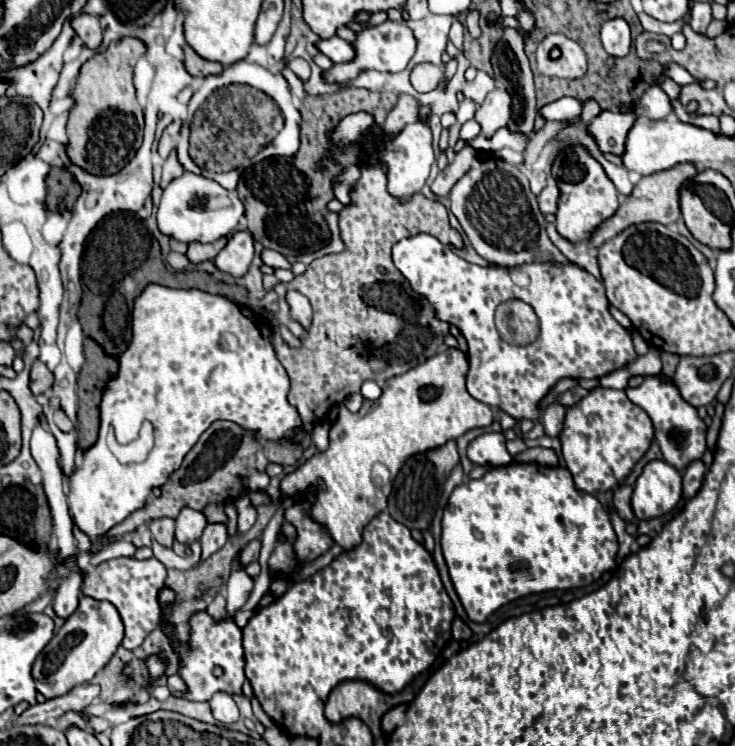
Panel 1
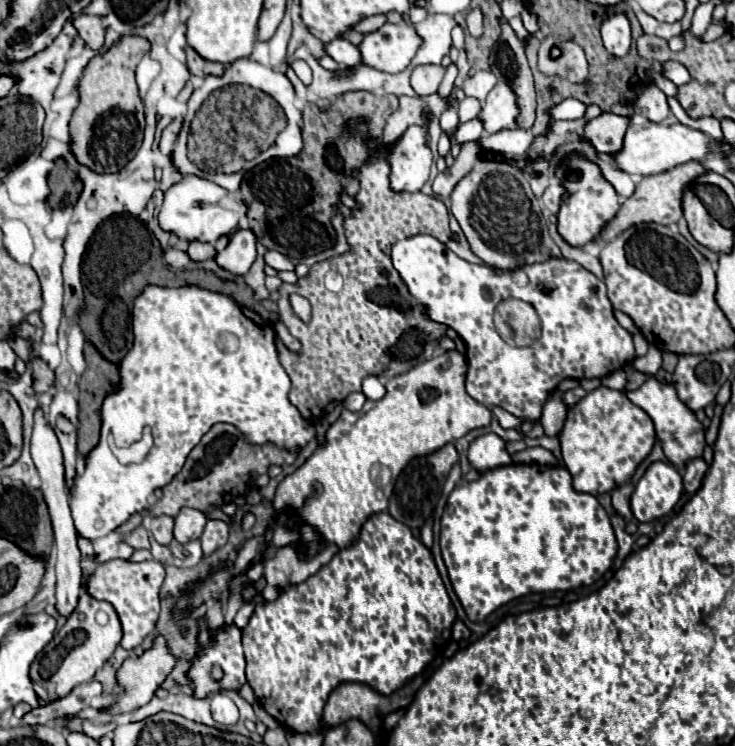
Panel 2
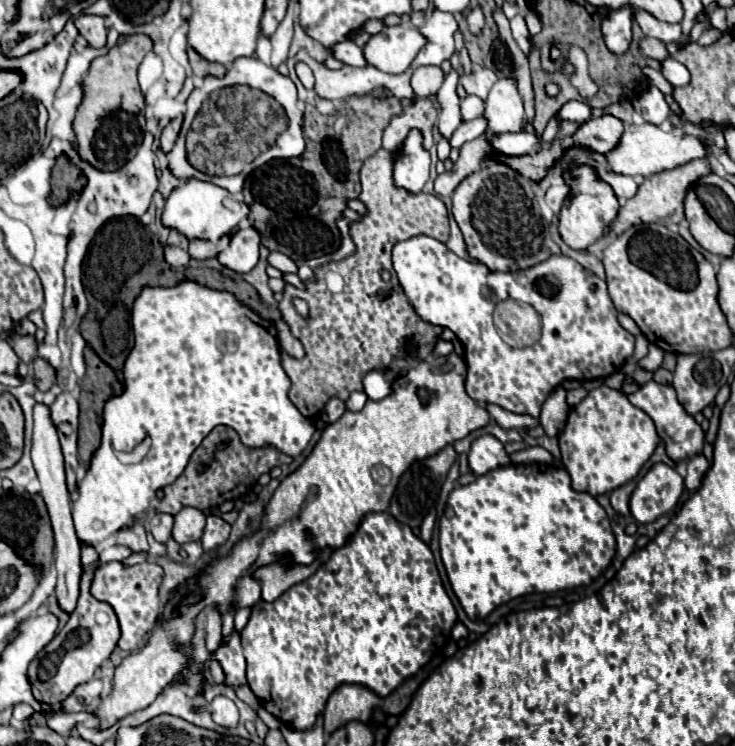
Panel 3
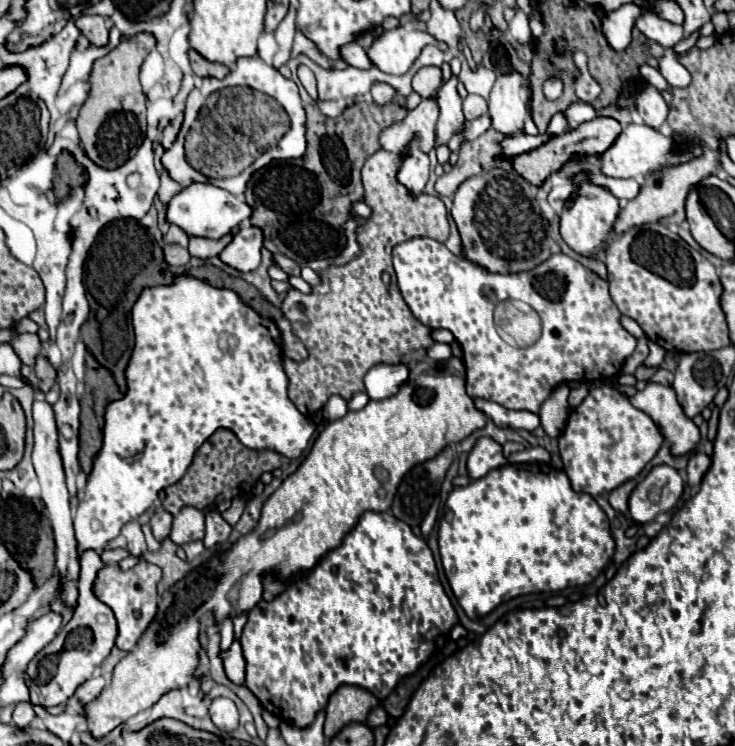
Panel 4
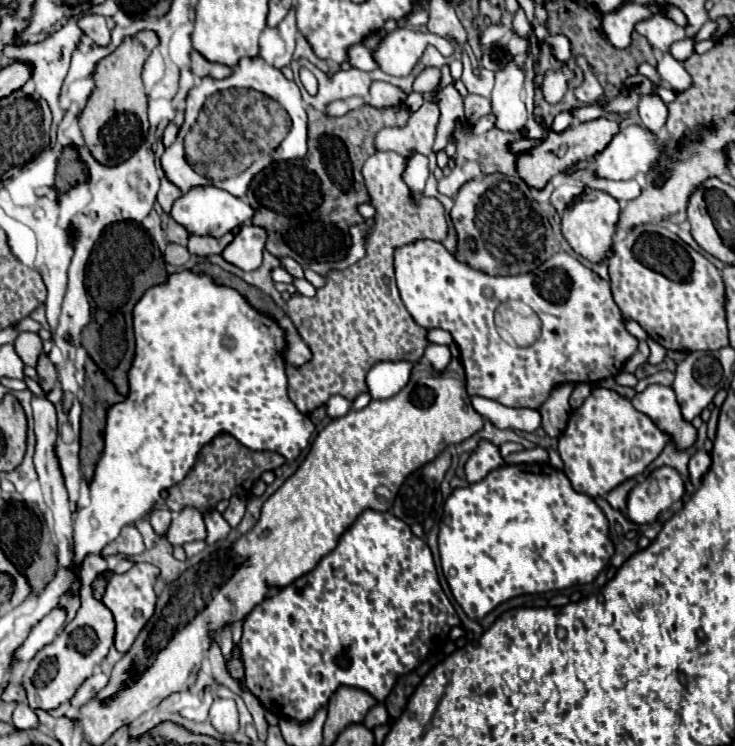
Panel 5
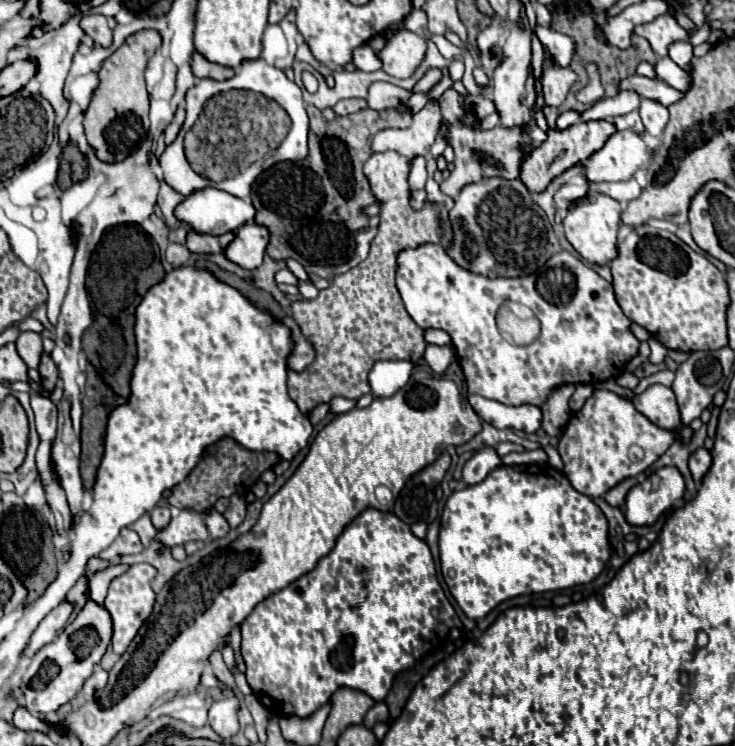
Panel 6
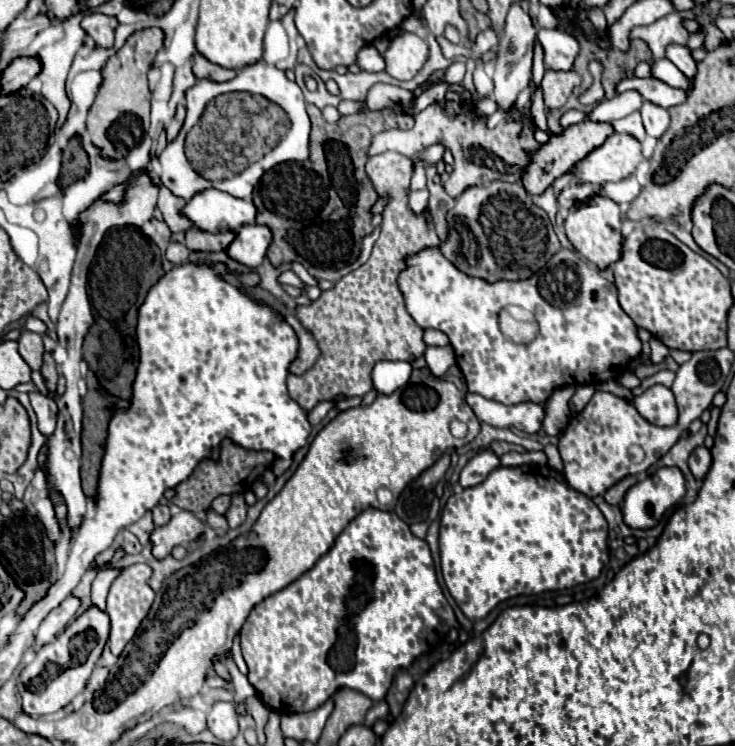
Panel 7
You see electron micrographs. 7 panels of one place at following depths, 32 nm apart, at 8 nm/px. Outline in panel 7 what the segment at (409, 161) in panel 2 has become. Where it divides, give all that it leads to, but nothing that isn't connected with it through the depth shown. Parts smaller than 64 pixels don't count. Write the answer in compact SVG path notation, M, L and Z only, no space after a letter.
M416 164L410 190L422 190L422 188L426 188L426 172L424 172L424 164Z

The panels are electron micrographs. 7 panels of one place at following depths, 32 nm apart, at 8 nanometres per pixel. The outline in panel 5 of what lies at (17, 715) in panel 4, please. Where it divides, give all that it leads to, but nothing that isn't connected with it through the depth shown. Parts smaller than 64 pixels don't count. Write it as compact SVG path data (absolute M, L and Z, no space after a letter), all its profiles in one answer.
M18 704L14 710L14 726L20 730L30 730L30 728L38 728L38 720L36 714L28 708L28 704Z

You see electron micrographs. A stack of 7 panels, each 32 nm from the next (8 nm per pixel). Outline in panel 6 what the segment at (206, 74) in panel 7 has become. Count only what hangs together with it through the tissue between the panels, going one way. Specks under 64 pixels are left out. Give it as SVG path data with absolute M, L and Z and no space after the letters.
M198 52L192 54L192 72L198 78L212 78L212 80L228 80L228 78L234 76L234 70L232 68L226 68L226 66L220 66L220 64L214 64L214 62L208 62Z

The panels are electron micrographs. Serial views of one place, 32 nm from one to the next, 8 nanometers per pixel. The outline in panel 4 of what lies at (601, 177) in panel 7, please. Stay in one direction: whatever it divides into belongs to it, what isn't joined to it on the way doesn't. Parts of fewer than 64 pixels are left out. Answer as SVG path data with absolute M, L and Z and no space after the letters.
M611 104L605 108L597 110L598 116L612 117L619 121L622 125L622 134L614 140L612 148L608 148L608 152L600 154L600 170L604 176L610 178L636 178L638 174L648 174L654 172L662 166L670 166L670 164L678 164L684 162L692 156L698 156L700 150L696 146L682 146L682 154L674 154L674 140L670 136L660 134L658 130L652 130L646 124L634 124L631 111L628 109L620 109L615 104Z

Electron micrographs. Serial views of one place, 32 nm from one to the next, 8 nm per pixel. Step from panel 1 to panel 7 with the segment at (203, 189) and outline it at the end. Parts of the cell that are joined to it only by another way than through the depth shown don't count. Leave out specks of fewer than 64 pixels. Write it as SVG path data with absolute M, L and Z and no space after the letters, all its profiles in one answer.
M204 190L196 194L184 208L184 214L206 232L238 230L244 224L256 222L256 206L252 200L240 200L220 190Z

